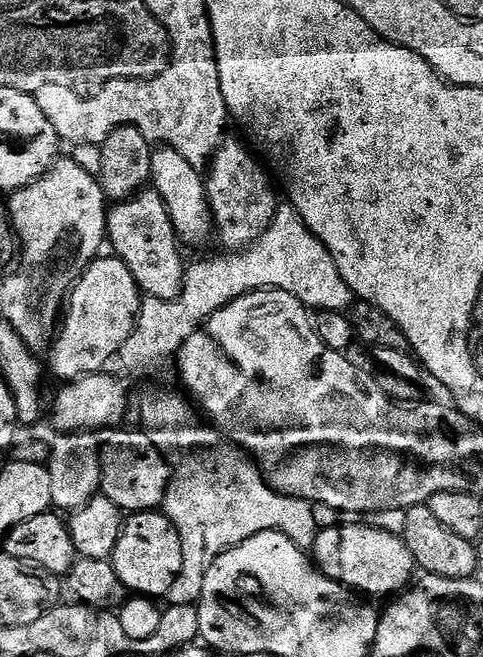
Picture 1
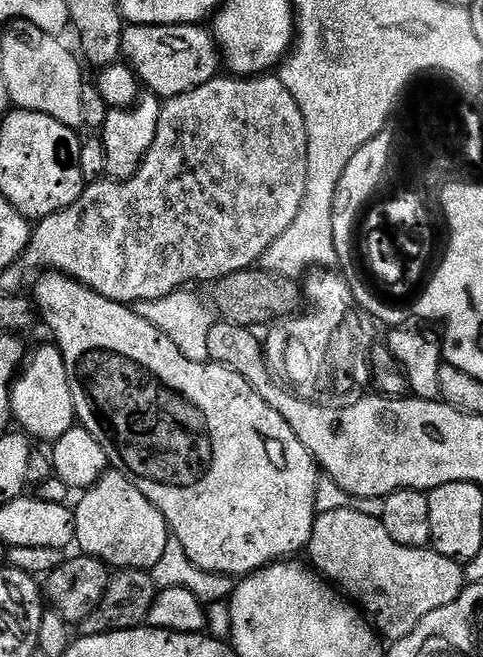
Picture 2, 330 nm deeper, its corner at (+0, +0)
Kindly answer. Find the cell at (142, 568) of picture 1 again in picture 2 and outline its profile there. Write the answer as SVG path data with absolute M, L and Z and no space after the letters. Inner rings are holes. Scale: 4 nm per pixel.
M115 470L105 472L103 478L81 496L84 497L74 504L76 513L75 543L78 548L80 544L79 551L83 555L102 561L112 570L125 568L150 570L156 565L158 558L162 558L162 554L166 554L166 542L170 539L166 518L153 506L150 498L146 498L146 494L142 494L142 490L138 490L138 486L134 486L128 481L123 472Z

